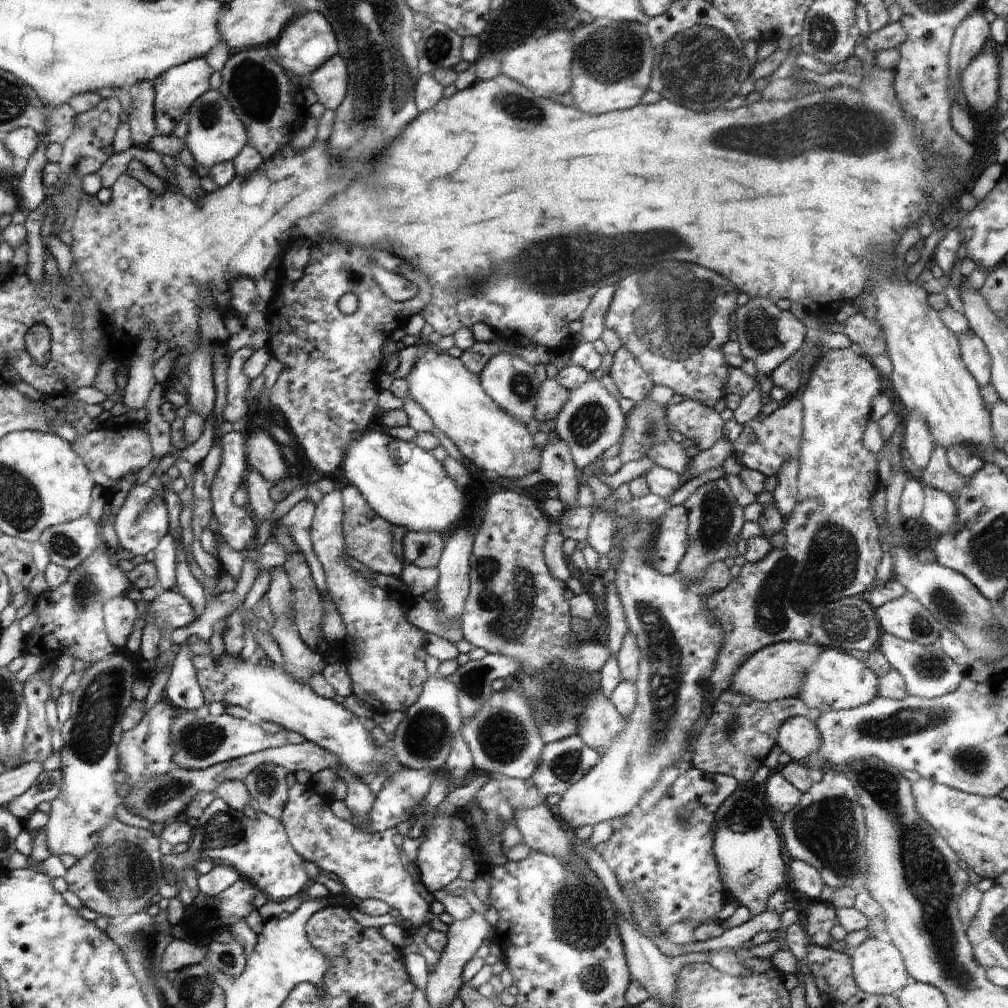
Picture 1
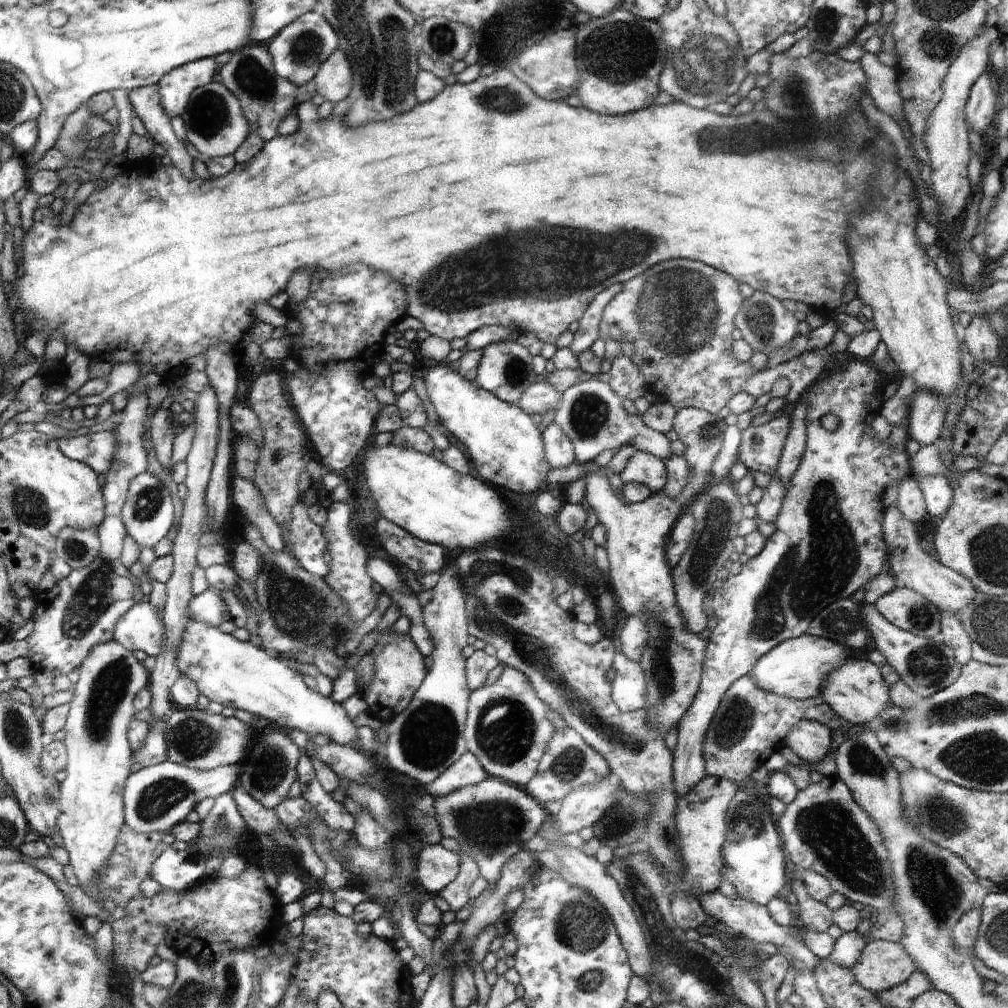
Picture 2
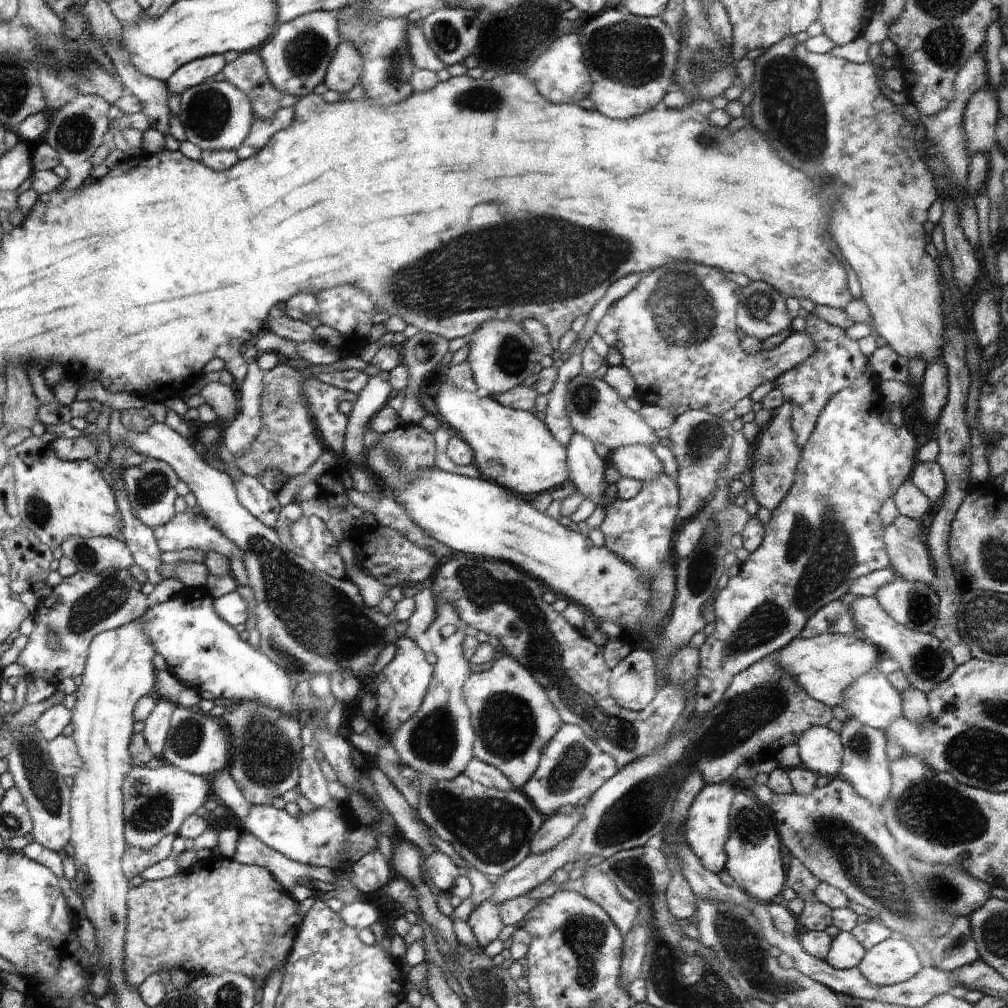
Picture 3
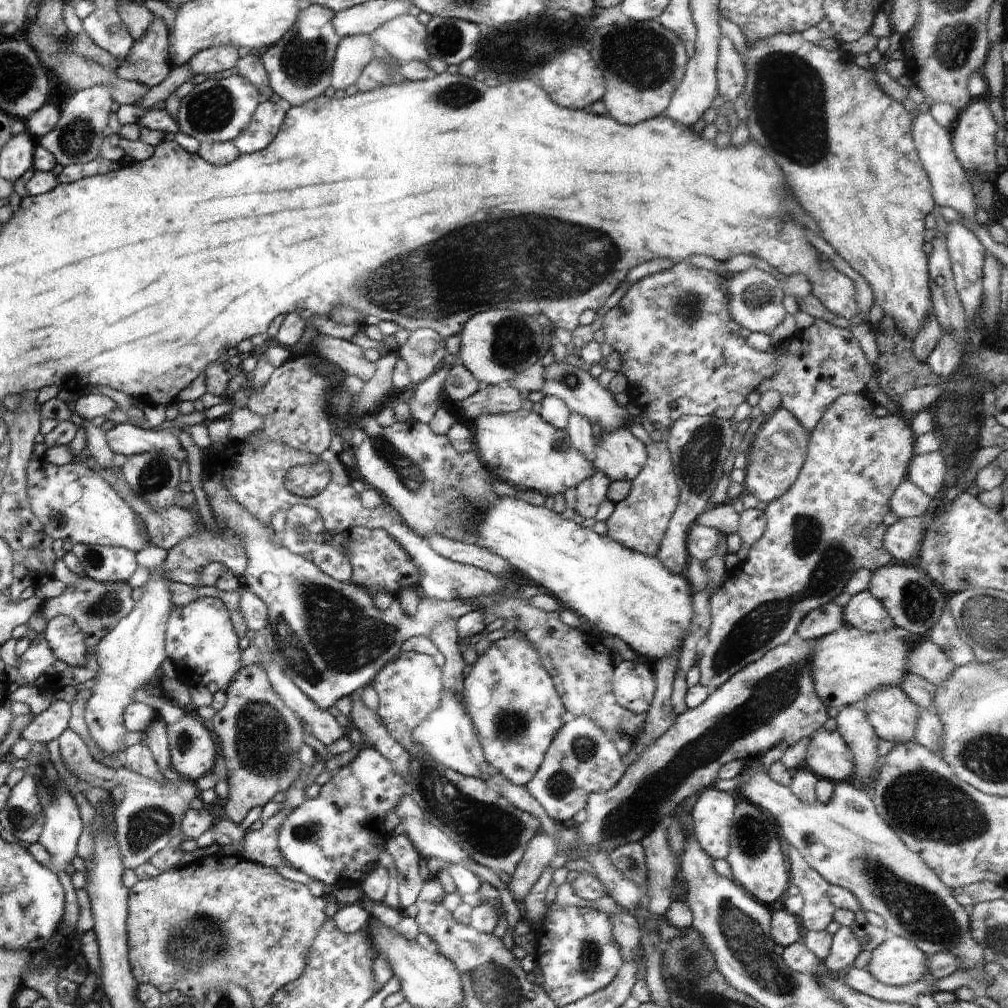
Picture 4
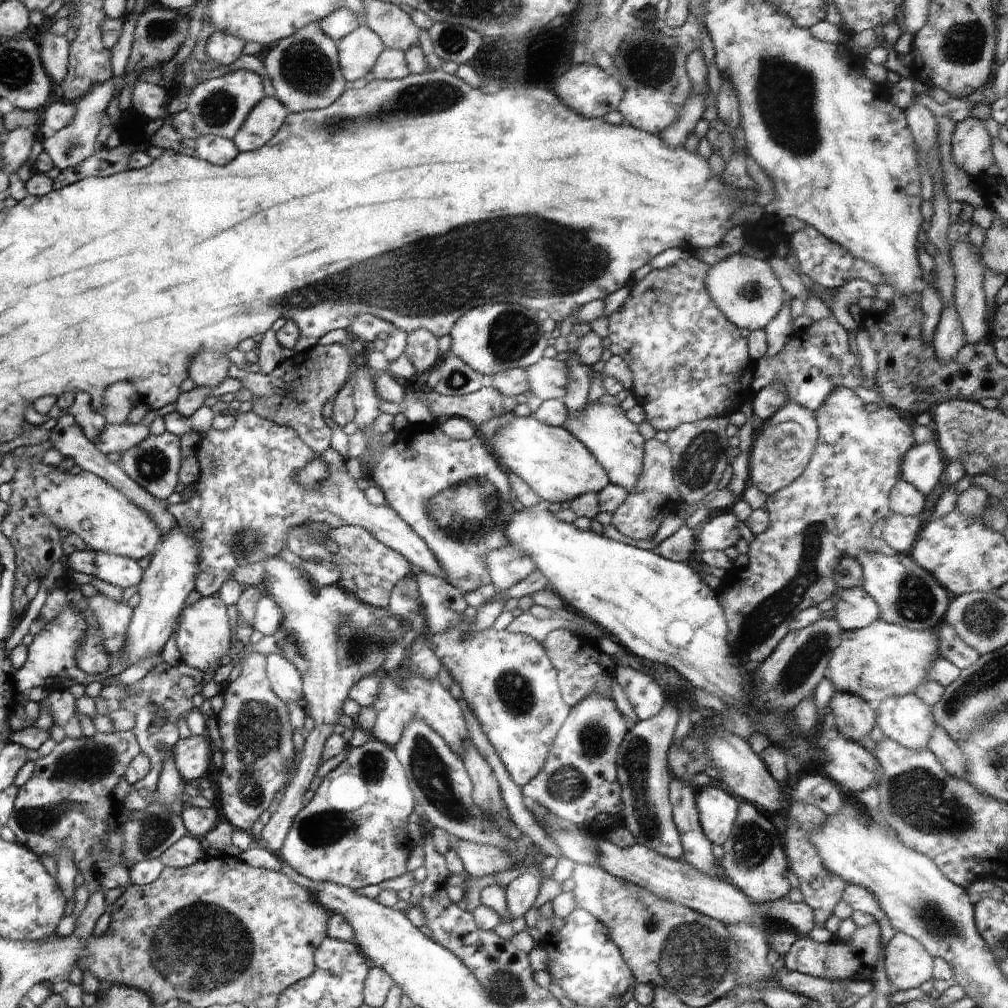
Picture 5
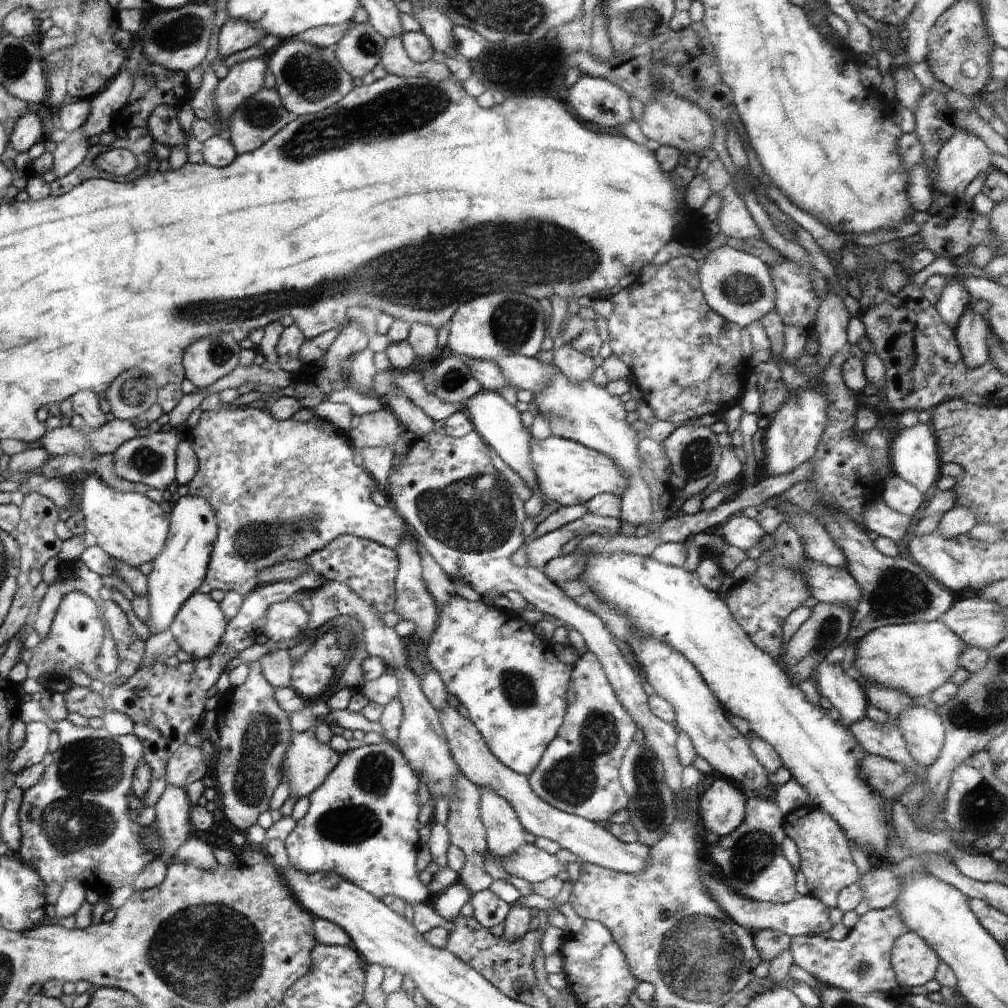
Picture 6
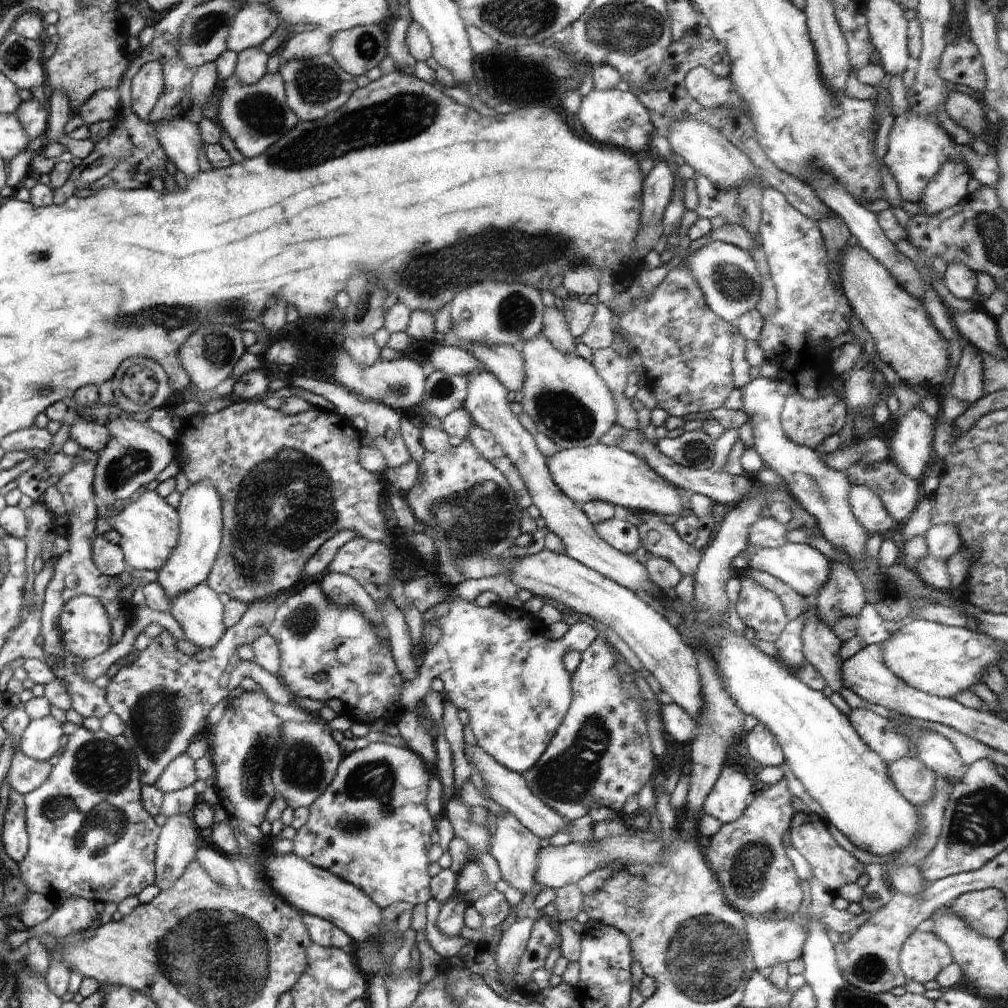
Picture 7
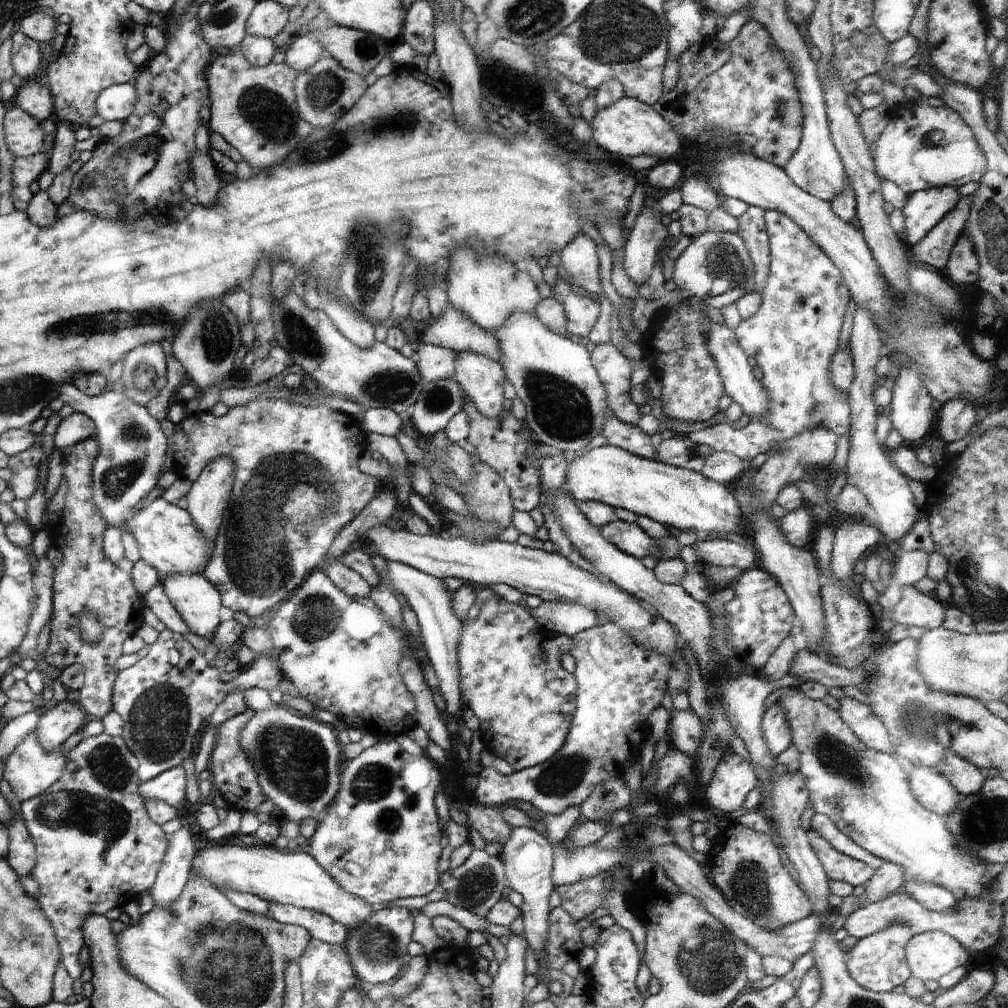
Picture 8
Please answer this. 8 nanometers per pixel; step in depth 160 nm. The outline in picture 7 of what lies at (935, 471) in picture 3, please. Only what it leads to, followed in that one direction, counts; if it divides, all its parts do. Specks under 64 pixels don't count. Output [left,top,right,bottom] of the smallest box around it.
[890,404,936,482]

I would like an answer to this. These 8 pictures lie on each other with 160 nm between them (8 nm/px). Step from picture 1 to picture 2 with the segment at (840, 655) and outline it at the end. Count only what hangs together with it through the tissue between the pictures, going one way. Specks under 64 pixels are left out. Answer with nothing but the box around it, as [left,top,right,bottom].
[822,658,891,725]

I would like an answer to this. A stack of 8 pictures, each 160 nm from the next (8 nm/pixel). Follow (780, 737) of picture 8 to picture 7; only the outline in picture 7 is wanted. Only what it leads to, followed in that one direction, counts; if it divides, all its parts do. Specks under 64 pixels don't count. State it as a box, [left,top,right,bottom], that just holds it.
[742,723,785,767]

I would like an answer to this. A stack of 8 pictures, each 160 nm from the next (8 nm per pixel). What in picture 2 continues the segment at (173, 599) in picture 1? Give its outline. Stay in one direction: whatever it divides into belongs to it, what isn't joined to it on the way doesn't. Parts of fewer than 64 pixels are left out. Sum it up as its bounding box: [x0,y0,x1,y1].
[188,590,232,626]

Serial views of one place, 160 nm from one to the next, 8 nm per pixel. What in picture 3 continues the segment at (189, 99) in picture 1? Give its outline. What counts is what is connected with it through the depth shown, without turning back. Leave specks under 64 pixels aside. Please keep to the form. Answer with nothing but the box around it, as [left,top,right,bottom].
[165,55,226,95]

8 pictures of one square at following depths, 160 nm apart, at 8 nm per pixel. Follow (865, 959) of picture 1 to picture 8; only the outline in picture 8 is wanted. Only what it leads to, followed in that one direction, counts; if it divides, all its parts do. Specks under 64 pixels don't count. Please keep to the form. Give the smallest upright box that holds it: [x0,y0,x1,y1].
[905,931,972,984]

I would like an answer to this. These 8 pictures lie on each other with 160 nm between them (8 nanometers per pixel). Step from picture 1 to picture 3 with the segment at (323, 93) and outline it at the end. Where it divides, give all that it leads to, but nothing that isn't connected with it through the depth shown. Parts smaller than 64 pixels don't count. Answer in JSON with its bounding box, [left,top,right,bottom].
[323,40,364,95]

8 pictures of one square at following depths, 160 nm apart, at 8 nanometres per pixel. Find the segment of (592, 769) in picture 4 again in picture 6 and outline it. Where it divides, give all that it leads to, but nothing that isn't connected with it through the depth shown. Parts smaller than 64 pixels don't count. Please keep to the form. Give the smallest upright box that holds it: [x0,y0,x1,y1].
[527,652,637,826]

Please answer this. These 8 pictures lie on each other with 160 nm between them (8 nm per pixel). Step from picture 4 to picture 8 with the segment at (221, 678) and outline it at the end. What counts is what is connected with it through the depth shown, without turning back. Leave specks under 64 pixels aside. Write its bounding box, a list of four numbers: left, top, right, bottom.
[160,573,224,640]

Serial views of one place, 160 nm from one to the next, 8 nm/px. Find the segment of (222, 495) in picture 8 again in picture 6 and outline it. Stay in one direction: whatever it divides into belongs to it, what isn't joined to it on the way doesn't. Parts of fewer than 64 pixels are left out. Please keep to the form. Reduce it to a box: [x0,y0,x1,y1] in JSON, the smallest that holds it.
[146,495,218,633]

